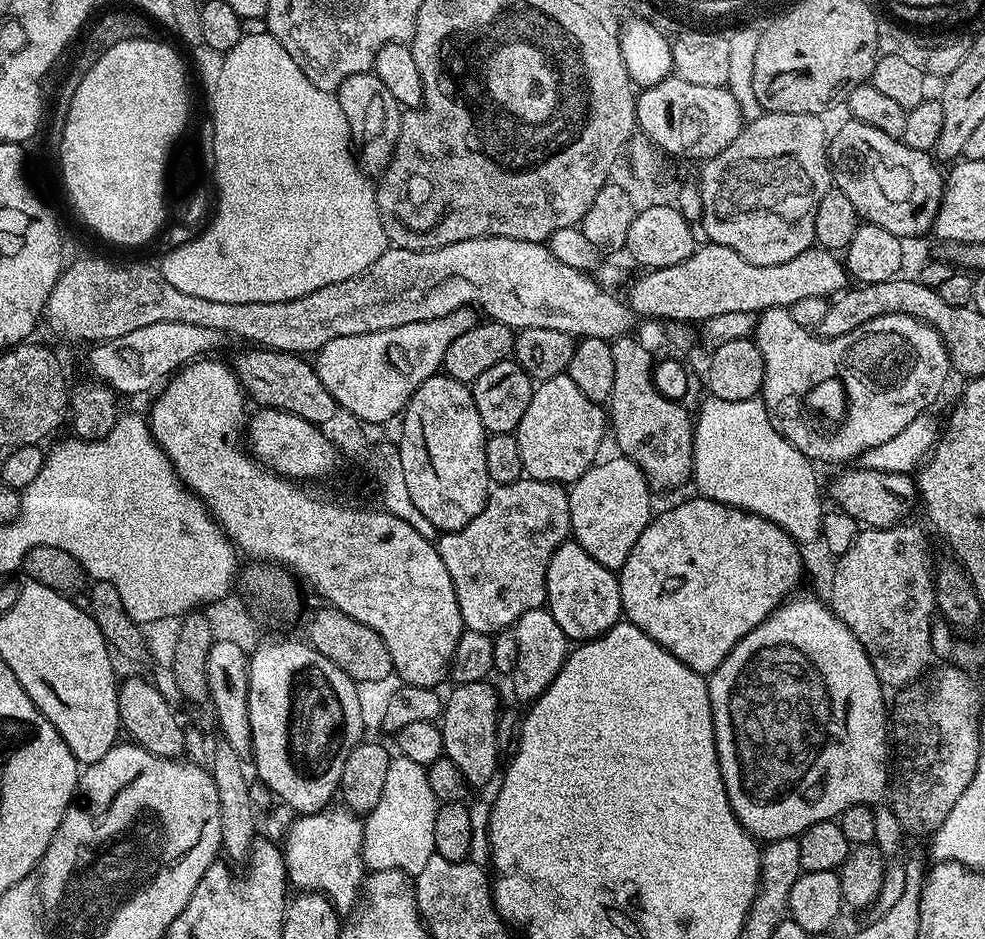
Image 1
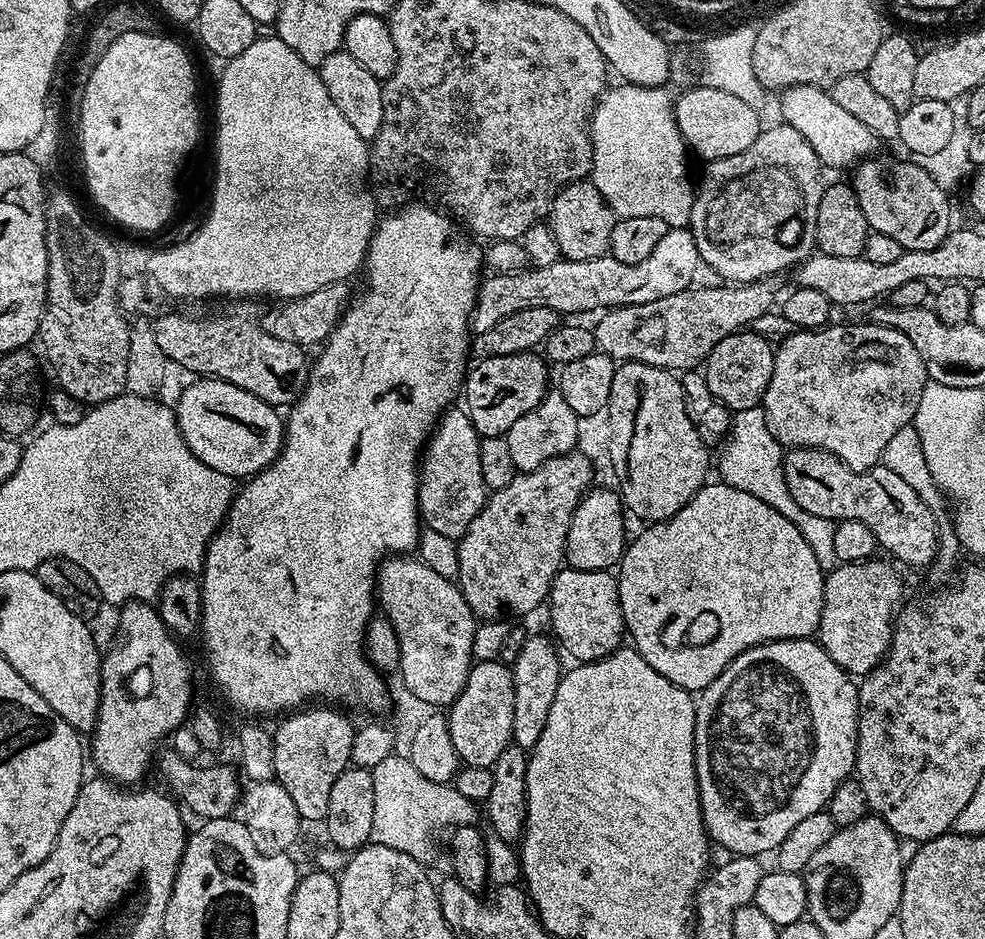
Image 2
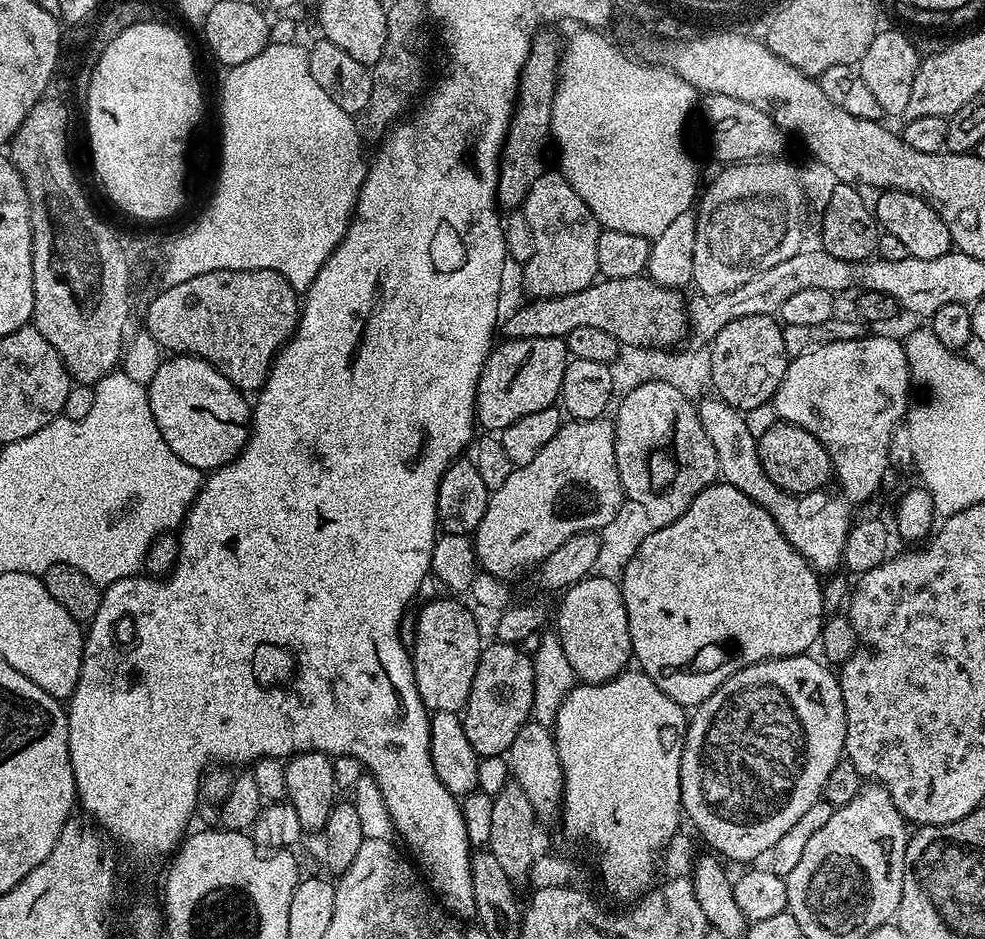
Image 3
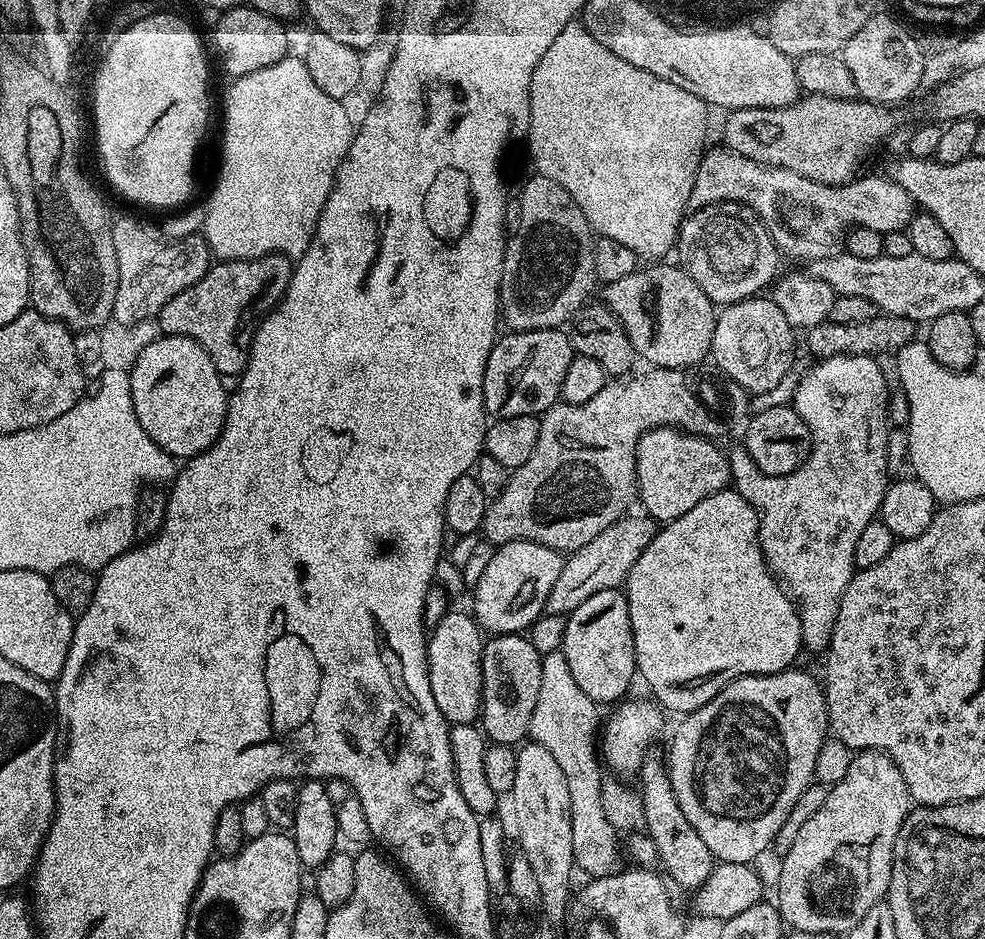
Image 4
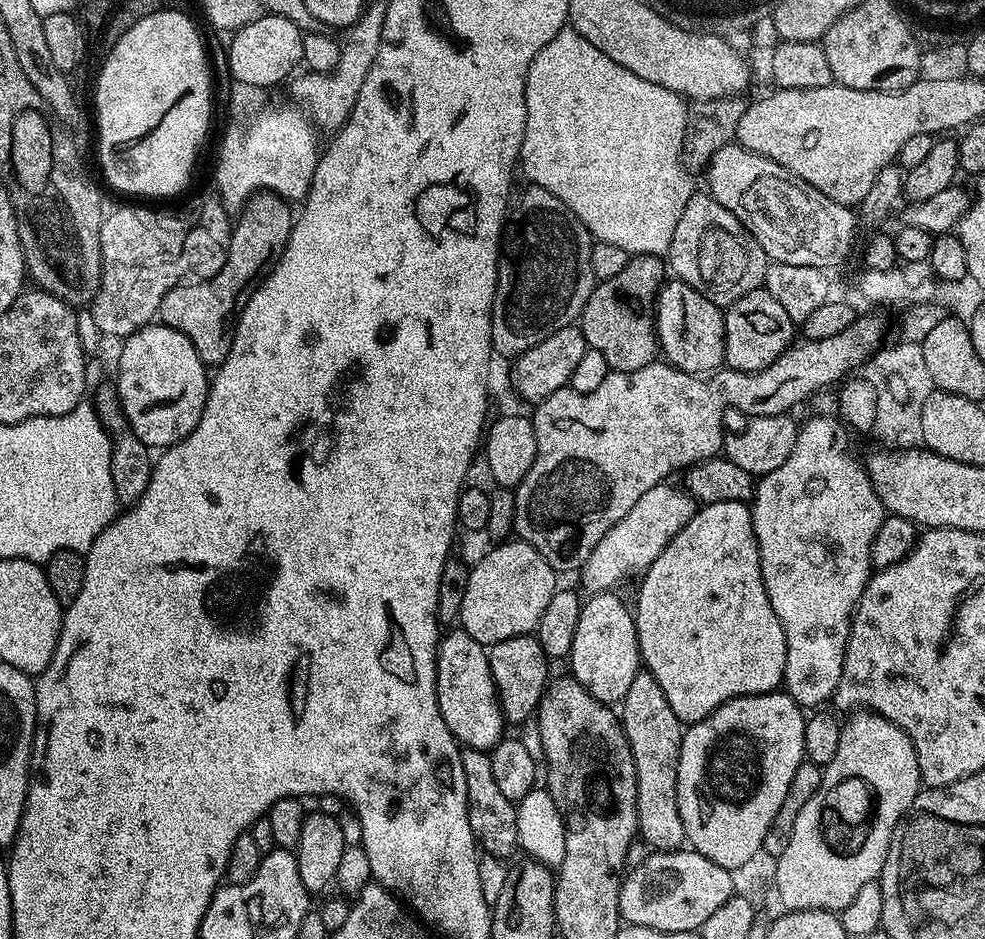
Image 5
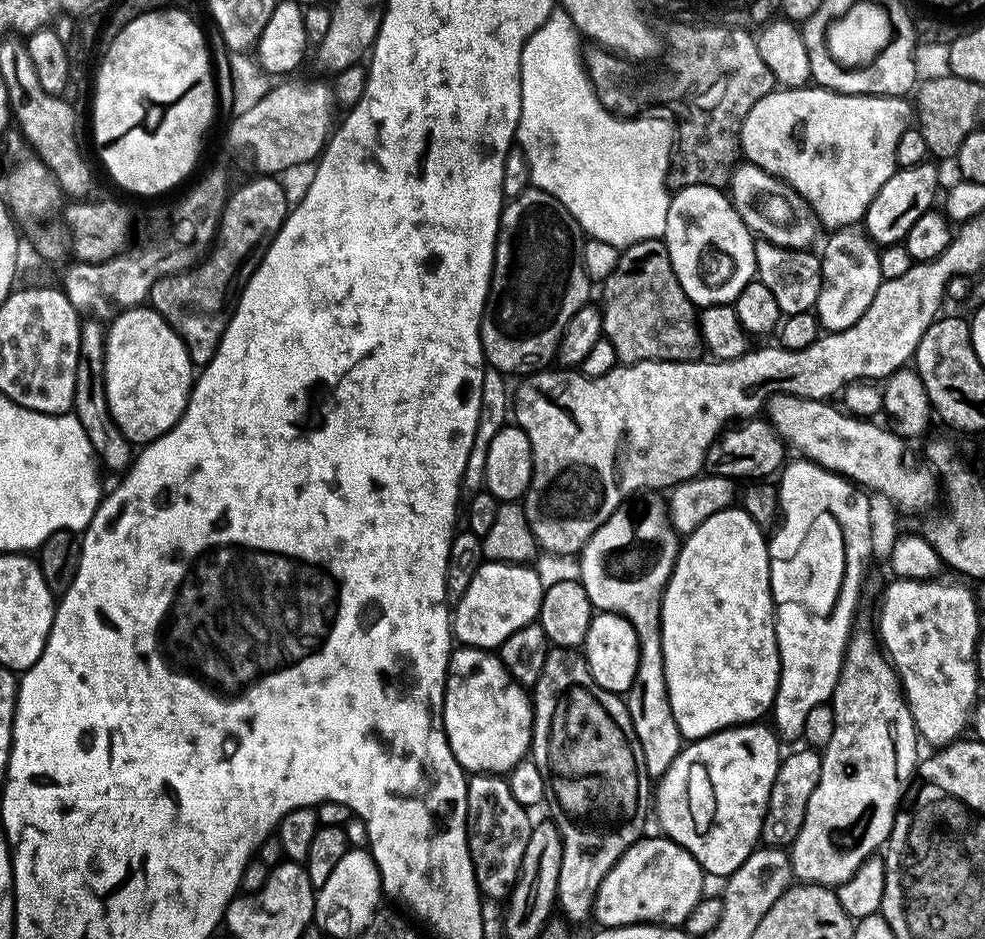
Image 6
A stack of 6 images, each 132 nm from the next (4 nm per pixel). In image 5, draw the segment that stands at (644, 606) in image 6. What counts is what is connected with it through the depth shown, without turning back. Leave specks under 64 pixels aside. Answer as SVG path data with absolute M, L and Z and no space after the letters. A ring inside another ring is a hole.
M646 670L634 674L622 701L624 733L634 754L638 778L638 826L643 843L652 850L676 850L685 843L682 814L678 810L678 762L684 737L682 721L670 710L658 678ZM644 836L644 837L643 837ZM681 843L681 844L680 844Z

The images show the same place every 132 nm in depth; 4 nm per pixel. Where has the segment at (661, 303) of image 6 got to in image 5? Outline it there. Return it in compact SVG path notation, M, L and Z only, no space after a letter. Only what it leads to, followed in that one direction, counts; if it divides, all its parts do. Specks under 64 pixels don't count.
M632 256L628 261L628 265L623 268L615 278L606 278L599 281L596 287L592 289L590 298L586 298L586 306L581 310L578 317L578 327L580 332L584 335L584 340L587 342L589 348L600 351L602 358L606 358L609 369L613 372L633 372L634 370L642 370L642 366L653 363L658 356L658 341L656 338L656 322L654 319L654 305L656 303L656 294L660 290L661 284L665 283L666 275L664 276L664 268L666 272L666 264L661 257L658 256Z

